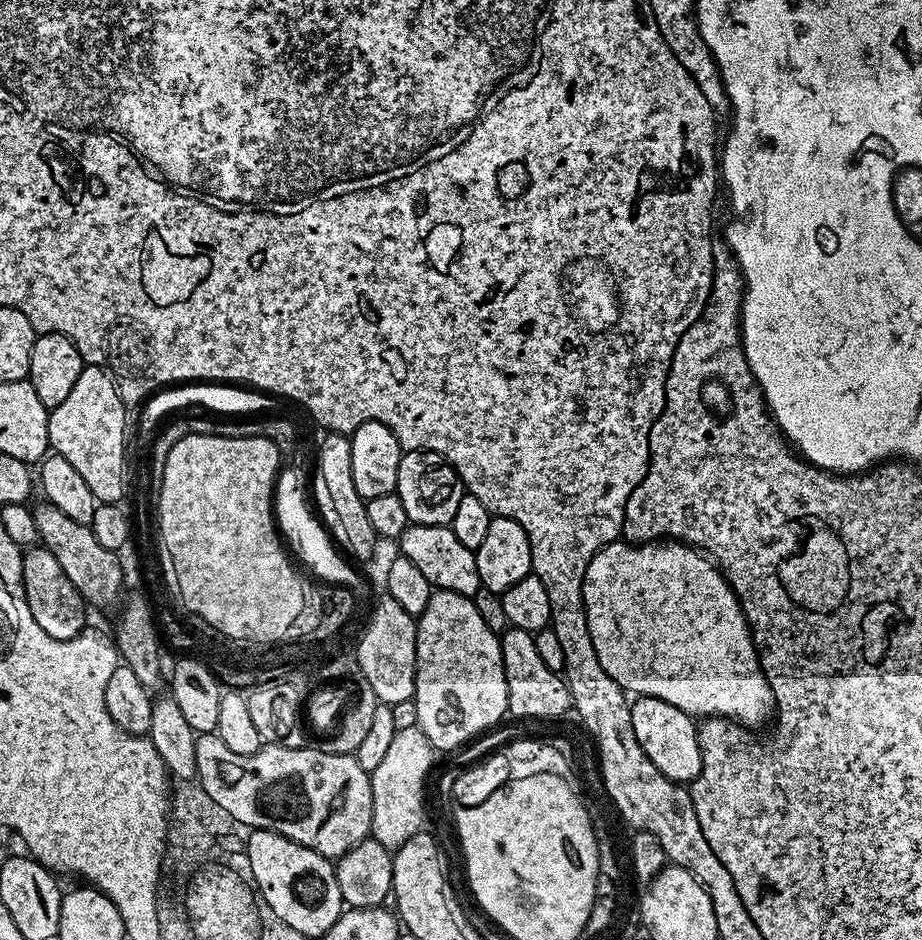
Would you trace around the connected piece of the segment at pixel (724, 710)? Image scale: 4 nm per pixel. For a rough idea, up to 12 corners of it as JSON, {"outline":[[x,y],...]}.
{"outline":[[656,542],[586,570],[599,671],[759,729],[772,687],[727,576]]}

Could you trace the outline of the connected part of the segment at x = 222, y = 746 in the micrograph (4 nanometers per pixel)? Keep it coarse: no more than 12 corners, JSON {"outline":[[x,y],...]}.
{"outline":[[197,735],[196,780],[245,829],[329,858],[372,831],[355,755]]}

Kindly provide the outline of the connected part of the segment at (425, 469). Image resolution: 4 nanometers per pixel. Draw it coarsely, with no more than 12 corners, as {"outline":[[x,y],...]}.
{"outline":[[408,450],[395,494],[409,521],[451,525],[466,495],[437,452]]}

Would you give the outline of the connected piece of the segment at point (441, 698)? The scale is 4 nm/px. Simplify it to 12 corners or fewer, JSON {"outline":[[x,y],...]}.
{"outline":[[471,596],[416,620],[418,727],[448,752],[505,719],[500,636]]}

